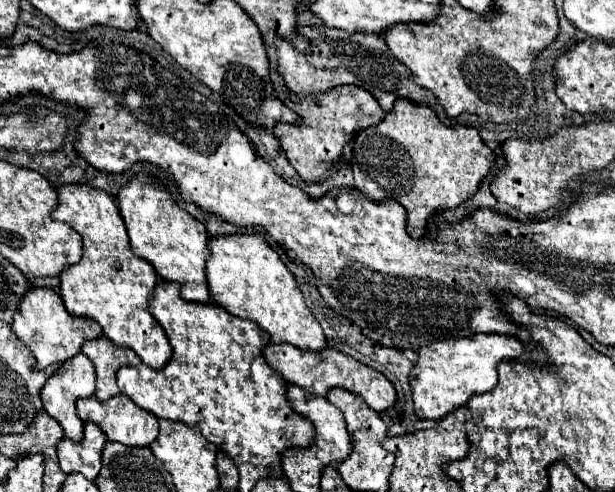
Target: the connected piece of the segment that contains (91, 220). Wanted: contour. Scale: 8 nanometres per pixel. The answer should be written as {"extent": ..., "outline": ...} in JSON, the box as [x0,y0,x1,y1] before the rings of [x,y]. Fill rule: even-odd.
{"extent":[52,184,172,370],"outline":[[[66,184],[66,186],[58,186],[56,190],[58,190],[58,206],[52,212],[52,218],[70,224],[82,236],[82,244],[84,244],[82,260],[74,266],[68,266],[64,274],[60,274],[60,290],[62,290],[60,296],[64,300],[64,306],[68,308],[72,316],[92,318],[94,322],[98,322],[104,330],[104,336],[110,338],[114,346],[134,350],[142,358],[144,364],[148,364],[154,370],[160,370],[172,358],[172,348],[166,334],[162,332],[162,326],[156,322],[156,318],[148,310],[154,288],[158,286],[158,274],[154,266],[130,250],[124,220],[118,212],[116,202],[112,202],[108,194],[104,194],[102,190],[90,188],[86,184],[84,186]]]}

